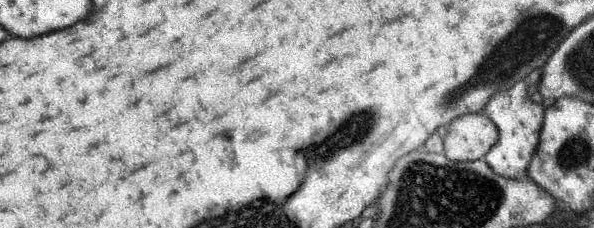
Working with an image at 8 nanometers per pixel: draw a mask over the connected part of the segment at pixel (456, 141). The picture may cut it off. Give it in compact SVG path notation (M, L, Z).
M466 113L445 128L442 153L452 162L482 159L498 138L495 124L483 113Z

